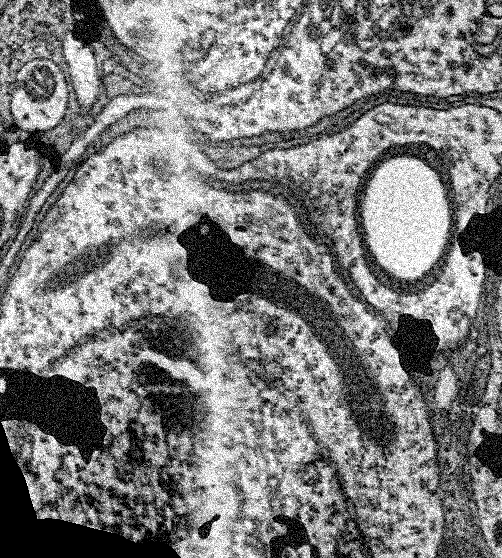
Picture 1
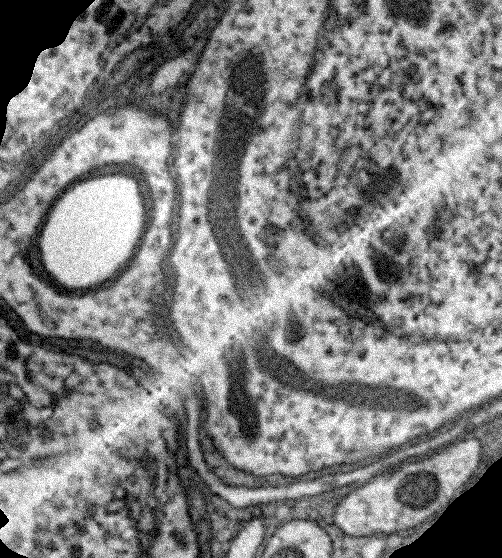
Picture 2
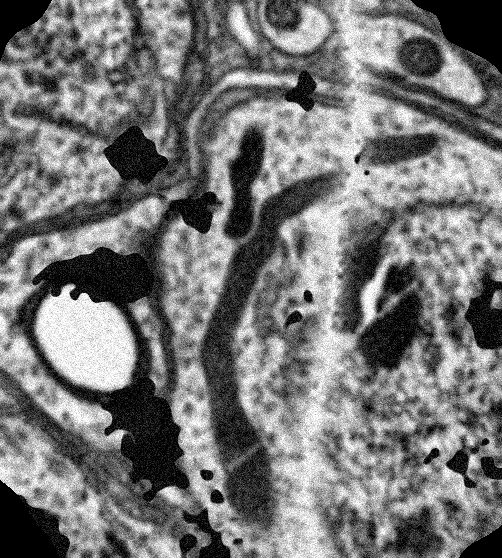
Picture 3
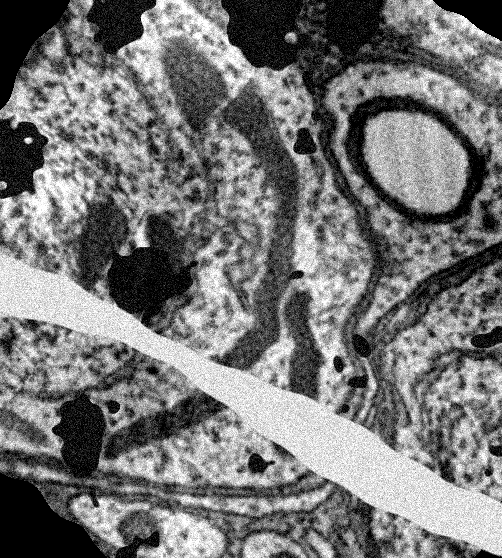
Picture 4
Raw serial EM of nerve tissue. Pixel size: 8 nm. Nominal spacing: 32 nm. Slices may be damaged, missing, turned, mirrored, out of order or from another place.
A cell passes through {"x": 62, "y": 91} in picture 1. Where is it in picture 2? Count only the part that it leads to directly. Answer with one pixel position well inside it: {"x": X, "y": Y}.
{"x": 295, "y": 551}

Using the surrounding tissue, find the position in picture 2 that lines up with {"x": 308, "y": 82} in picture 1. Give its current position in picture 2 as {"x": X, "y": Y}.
{"x": 83, "y": 396}

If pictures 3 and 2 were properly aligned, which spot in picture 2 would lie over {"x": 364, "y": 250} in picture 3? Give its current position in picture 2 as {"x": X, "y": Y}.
{"x": 356, "y": 299}

